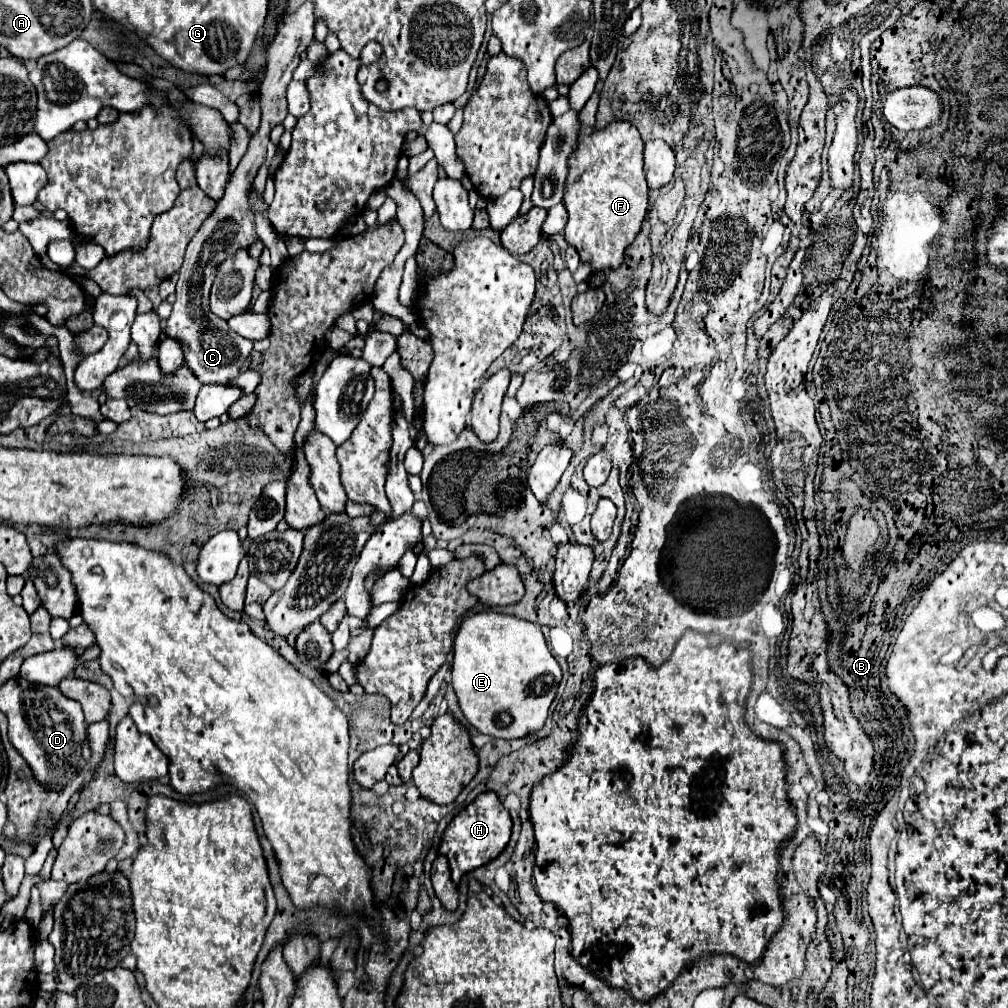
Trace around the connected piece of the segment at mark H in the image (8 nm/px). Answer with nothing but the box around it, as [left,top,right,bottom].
[439,790,511,884]

